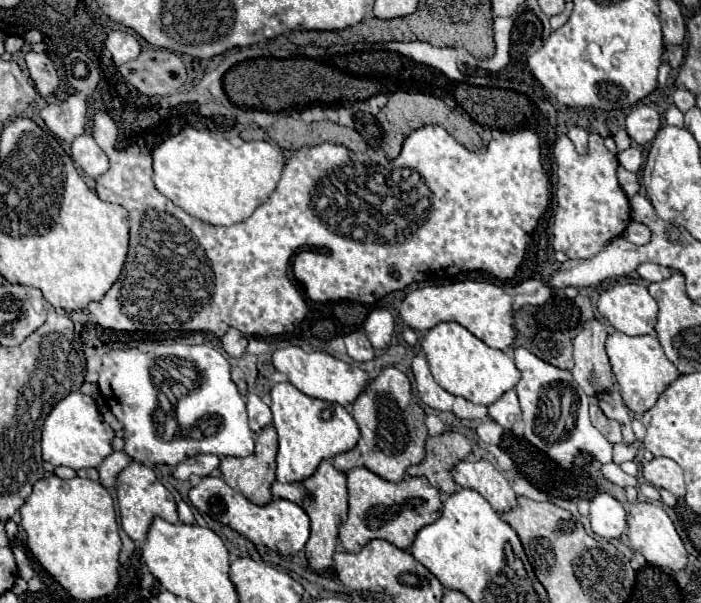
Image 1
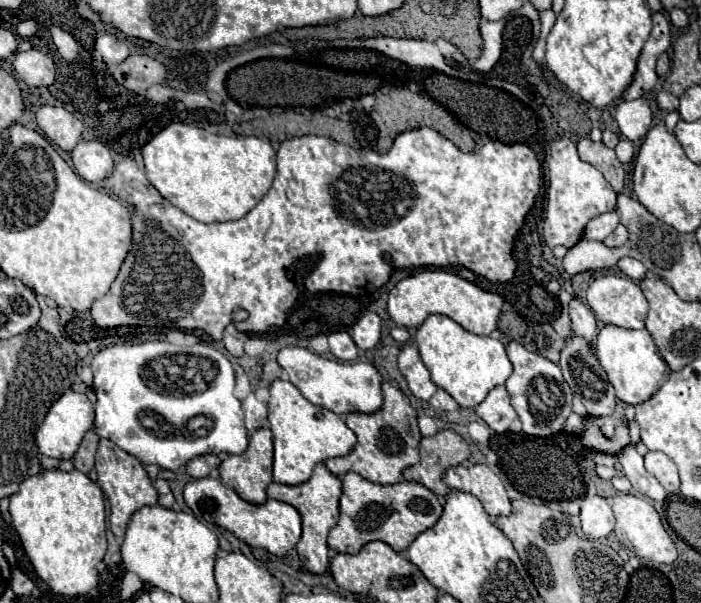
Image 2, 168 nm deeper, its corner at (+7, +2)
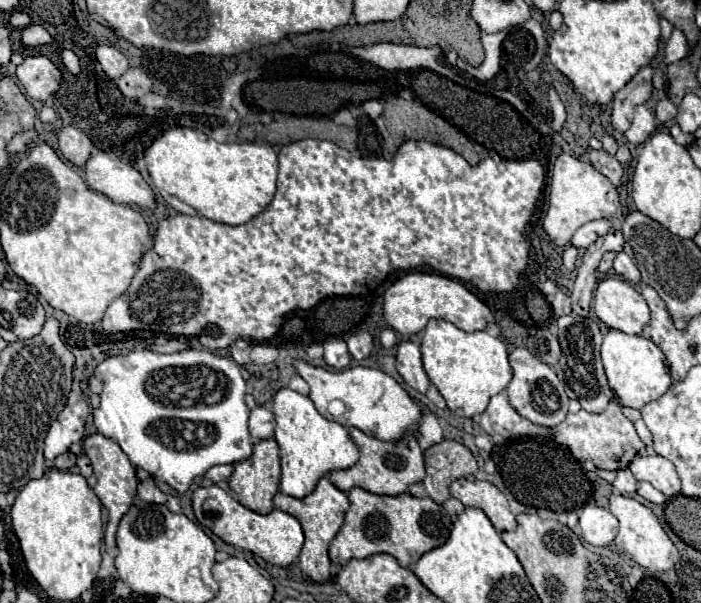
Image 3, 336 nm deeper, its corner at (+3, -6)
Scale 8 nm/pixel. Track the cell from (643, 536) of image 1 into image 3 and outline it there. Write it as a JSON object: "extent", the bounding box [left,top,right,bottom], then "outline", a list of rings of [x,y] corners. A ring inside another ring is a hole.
{"extent":[610,493,680,571],"outline":[[[614,493],[610,497],[610,511],[620,521],[620,529],[618,529],[614,543],[634,563],[638,563],[640,567],[644,567],[648,571],[668,571],[676,565],[680,553],[674,547],[674,543],[670,541],[670,537],[666,535],[666,531],[662,529],[658,517],[654,515],[654,511],[650,507],[634,501],[632,497],[624,497],[620,493]]]}

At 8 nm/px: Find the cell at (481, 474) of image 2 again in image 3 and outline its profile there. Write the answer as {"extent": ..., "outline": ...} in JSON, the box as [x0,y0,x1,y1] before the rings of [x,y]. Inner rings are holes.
{"extent":[450,479,518,531],"outline":[[[456,479],[450,487],[450,495],[460,499],[466,507],[482,509],[498,531],[514,531],[518,525],[508,509],[504,493],[490,481]]]}

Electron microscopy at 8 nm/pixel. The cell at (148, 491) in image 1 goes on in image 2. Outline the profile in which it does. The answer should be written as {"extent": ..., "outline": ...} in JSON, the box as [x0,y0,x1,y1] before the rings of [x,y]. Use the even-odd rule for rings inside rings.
{"extent":[96,439,158,541],"outline":[[[100,439],[98,451],[96,451],[96,473],[98,473],[96,483],[100,485],[100,489],[104,491],[104,495],[110,501],[110,529],[118,537],[116,541],[122,541],[132,513],[144,505],[156,505],[158,491],[154,489],[150,477],[146,475],[144,465],[136,457],[128,455],[126,451],[116,447],[108,439]]]}

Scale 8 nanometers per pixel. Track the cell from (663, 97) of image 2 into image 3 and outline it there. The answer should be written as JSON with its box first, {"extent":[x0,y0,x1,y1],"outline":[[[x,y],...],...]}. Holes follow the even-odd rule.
{"extent":[656,99,676,123],"outline":[[[660,99],[658,105],[656,105],[656,117],[666,123],[666,121],[672,121],[676,117],[676,105],[670,101],[670,99]]]}

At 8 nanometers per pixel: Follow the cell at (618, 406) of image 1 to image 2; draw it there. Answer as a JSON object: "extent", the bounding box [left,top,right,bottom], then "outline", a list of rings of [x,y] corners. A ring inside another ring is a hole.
{"extent":[558,335,616,417],"outline":[[[570,335],[564,343],[564,349],[560,351],[560,361],[558,361],[558,367],[562,369],[562,375],[564,379],[568,381],[574,397],[578,397],[586,411],[594,417],[600,417],[600,415],[612,415],[614,407],[616,407],[616,395],[614,395],[614,387],[610,385],[610,381],[606,379],[606,373],[604,369],[600,367],[592,347],[588,345],[588,341],[584,341],[584,337],[576,337],[576,335]]]}

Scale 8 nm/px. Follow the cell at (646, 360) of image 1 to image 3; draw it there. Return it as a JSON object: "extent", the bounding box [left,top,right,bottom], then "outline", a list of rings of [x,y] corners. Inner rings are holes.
{"extent":[602,329,672,409],"outline":[[[610,329],[604,335],[604,343],[602,343],[602,365],[608,377],[610,389],[614,391],[622,407],[642,409],[650,401],[656,401],[658,397],[662,397],[672,385],[672,377],[670,377],[664,353],[654,341],[644,339],[640,335],[626,335],[616,329]]]}

